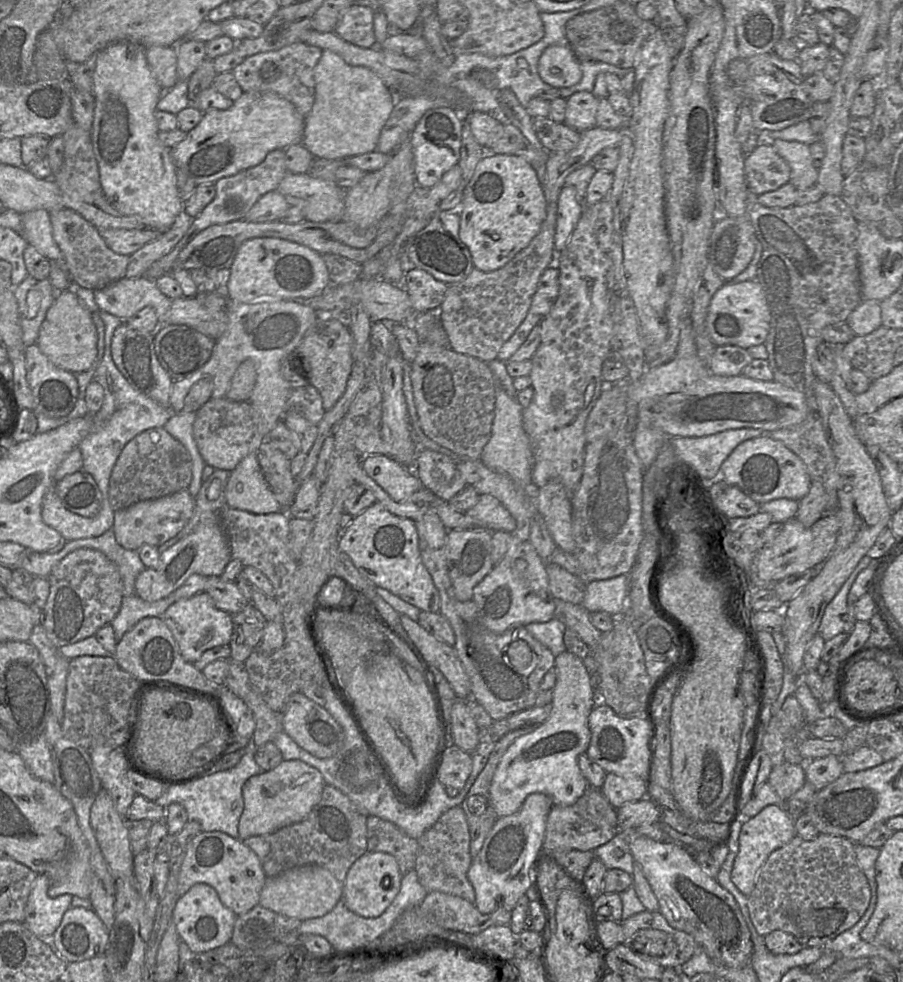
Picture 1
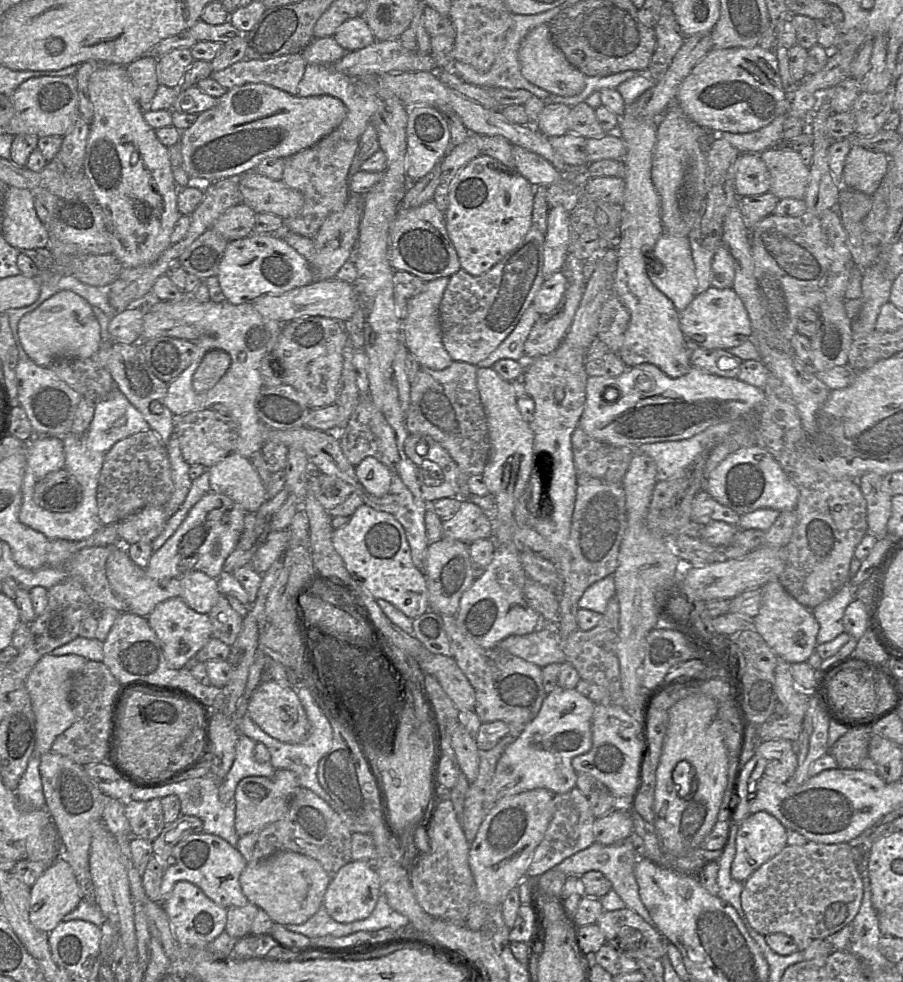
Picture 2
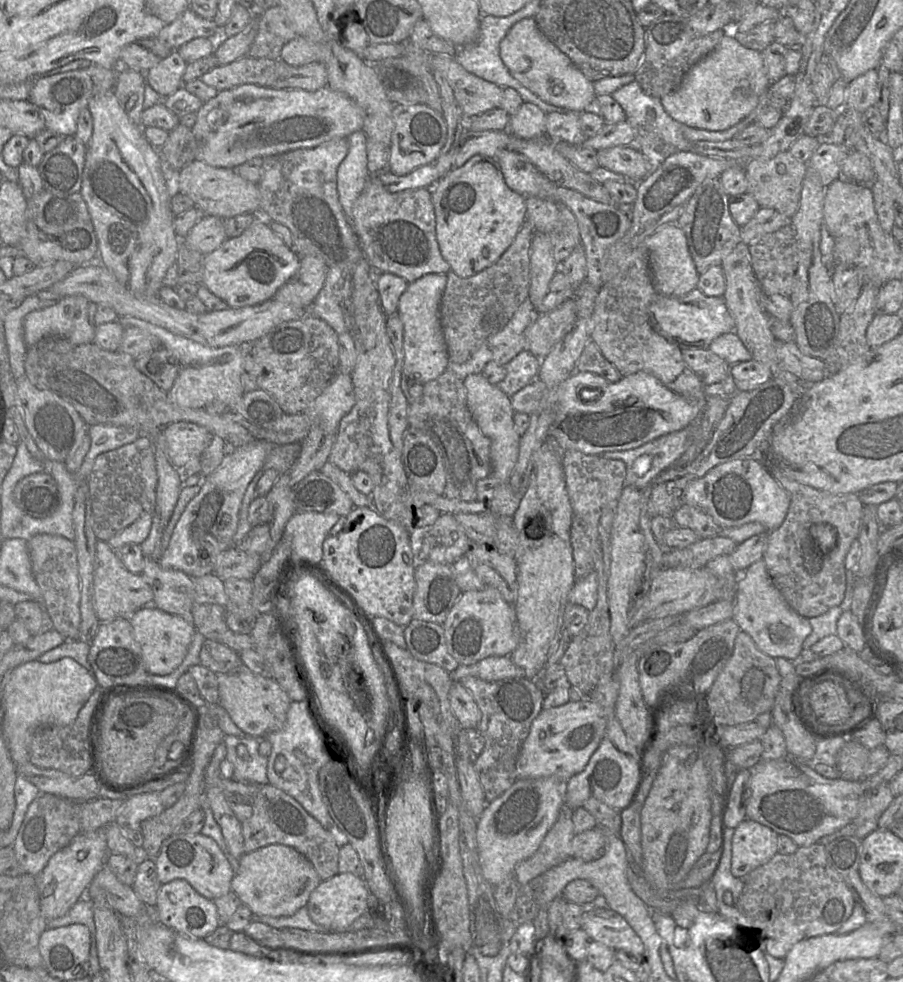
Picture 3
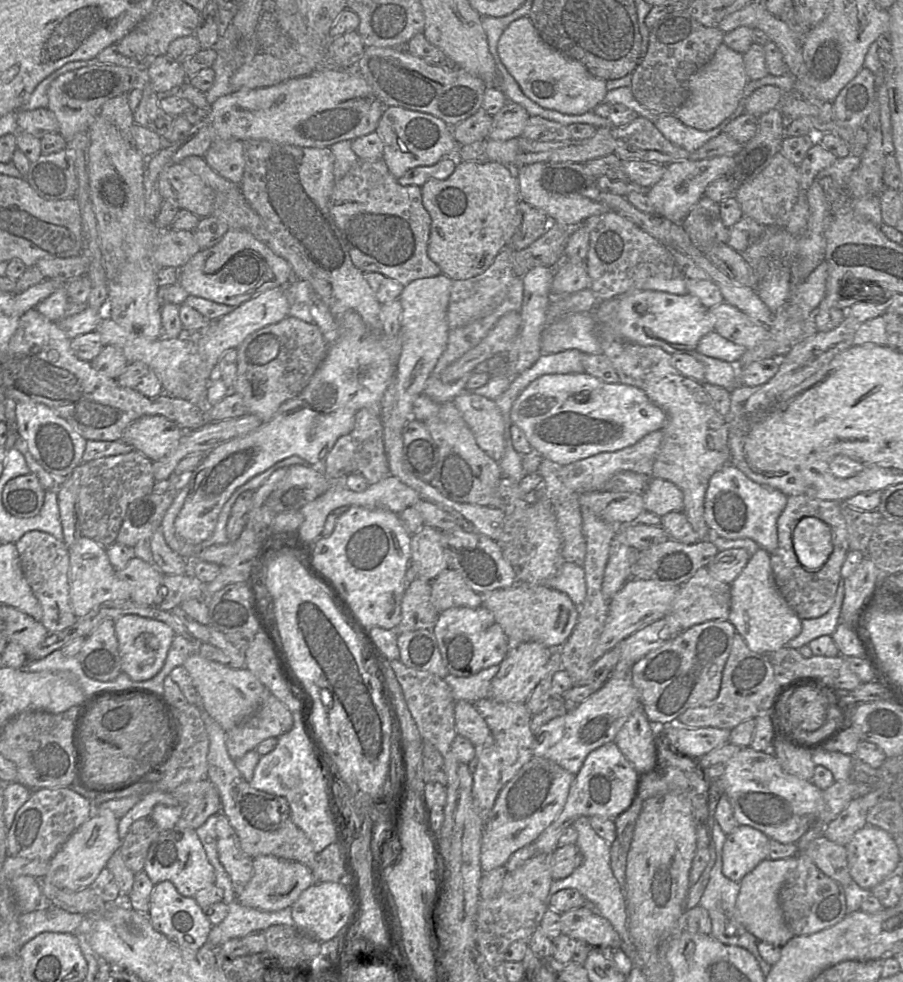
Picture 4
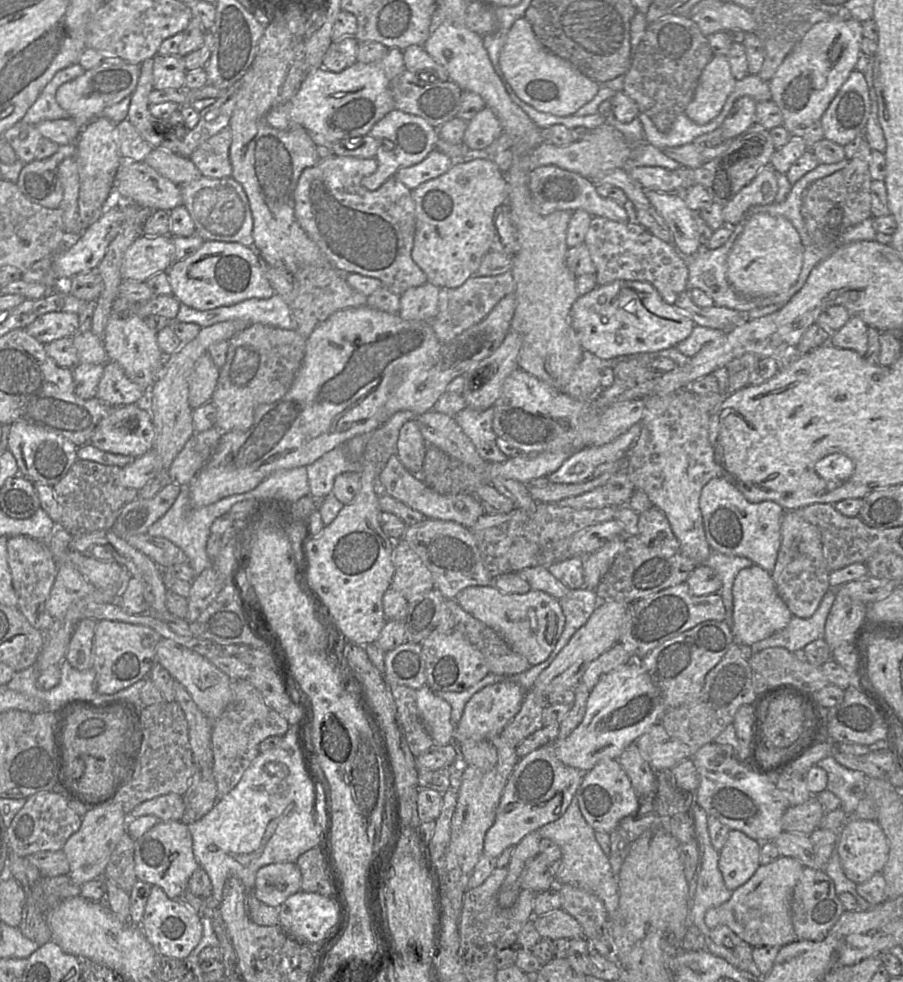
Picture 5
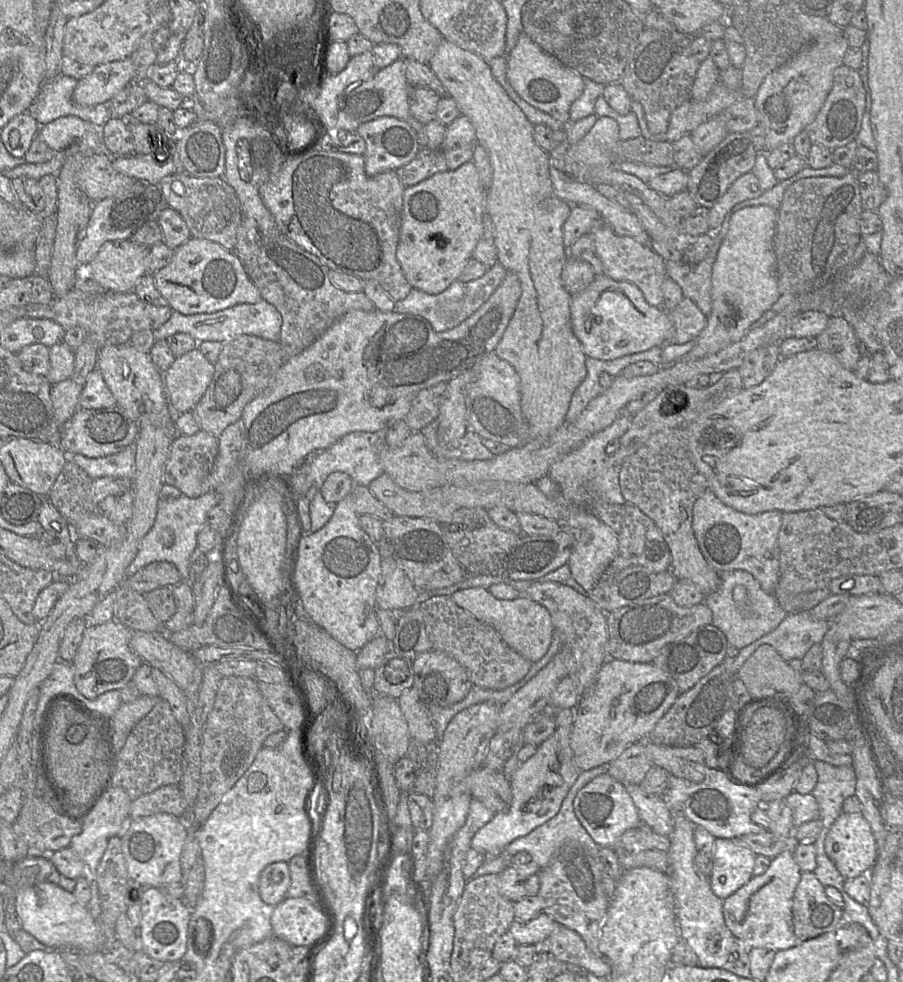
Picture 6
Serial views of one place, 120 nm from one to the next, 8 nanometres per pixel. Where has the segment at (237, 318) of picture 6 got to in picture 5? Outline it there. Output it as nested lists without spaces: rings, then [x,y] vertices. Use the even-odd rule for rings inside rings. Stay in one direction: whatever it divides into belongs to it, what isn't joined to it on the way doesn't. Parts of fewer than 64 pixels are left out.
[[[278,294],[270,298],[250,298],[231,306],[221,306],[209,310],[196,310],[180,304],[176,321],[194,323],[201,328],[219,322],[241,319],[252,324],[264,324],[282,329],[296,329],[289,306]]]

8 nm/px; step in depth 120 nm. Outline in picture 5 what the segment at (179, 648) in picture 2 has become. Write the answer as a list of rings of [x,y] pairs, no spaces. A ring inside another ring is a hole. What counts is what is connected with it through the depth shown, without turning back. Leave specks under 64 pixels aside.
[[[113,620],[98,621],[92,647],[94,690],[99,694],[114,694],[147,676],[156,662],[156,646],[161,639],[158,632],[146,625]]]

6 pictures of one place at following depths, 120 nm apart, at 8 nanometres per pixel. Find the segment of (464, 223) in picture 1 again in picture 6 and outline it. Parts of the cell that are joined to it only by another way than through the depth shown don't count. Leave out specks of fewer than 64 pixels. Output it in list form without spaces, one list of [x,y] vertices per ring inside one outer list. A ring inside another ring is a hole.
[[[472,161],[404,189],[396,256],[414,289],[439,294],[458,279],[483,234],[486,191]]]

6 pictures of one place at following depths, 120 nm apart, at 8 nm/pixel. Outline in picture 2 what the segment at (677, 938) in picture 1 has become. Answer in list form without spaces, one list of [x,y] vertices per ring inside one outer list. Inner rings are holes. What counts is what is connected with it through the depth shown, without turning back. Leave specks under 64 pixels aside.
[[[629,908],[604,911],[596,924],[607,944],[634,960],[644,957],[661,959],[667,954],[669,941]]]

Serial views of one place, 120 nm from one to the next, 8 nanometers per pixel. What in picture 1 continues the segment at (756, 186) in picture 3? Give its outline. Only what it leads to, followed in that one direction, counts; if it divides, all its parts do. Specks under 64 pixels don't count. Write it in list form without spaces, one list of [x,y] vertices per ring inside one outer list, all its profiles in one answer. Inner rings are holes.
[[[776,139],[773,143],[776,152],[788,163],[790,182],[797,190],[815,185],[818,169],[814,166],[809,145],[797,141]]]

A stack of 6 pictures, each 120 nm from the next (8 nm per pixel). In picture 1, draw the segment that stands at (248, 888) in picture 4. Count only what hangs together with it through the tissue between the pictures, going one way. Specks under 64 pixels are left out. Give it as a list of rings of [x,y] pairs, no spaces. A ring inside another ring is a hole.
[[[312,864],[286,870],[274,877],[266,877],[259,905],[276,914],[305,921],[329,913],[342,896],[343,884],[328,869]]]

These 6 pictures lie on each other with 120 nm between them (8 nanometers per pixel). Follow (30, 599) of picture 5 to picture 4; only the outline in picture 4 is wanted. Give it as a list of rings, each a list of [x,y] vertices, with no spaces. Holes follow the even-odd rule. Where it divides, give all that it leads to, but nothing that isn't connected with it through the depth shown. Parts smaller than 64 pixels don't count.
[[[30,531],[15,546],[23,575],[42,607],[41,624],[47,632],[61,631],[73,625],[77,616],[73,612],[69,596],[69,552],[65,542],[45,532]]]

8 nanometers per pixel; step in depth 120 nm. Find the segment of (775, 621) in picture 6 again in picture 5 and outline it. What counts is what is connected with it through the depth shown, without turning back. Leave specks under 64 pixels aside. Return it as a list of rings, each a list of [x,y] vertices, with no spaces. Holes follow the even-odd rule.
[[[711,549],[706,564],[713,568],[719,576],[722,586],[719,594],[722,597],[726,617],[725,622],[730,626],[733,619],[733,583],[737,574],[744,568],[754,565],[753,561],[743,556],[726,555]]]

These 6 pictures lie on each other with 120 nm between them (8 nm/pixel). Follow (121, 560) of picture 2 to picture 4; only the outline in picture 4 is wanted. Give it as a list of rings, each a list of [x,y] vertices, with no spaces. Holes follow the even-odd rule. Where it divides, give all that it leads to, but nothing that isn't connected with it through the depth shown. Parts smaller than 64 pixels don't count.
[[[79,537],[68,546],[69,552],[69,596],[74,614],[86,615],[91,609],[110,600],[131,600],[129,585],[119,579],[104,546],[90,538]]]

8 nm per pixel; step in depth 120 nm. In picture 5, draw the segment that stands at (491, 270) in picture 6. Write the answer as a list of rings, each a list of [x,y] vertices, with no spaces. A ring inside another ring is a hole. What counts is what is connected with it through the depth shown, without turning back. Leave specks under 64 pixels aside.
[[[511,271],[497,276],[473,275],[457,288],[441,288],[438,297],[438,312],[430,321],[438,340],[446,343],[469,327],[479,323],[507,294],[514,293],[516,284]]]

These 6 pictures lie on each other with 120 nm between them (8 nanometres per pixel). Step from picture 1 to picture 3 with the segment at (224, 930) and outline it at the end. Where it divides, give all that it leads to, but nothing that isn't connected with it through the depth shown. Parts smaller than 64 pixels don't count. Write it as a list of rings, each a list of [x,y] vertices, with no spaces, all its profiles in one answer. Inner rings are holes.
[[[175,879],[161,885],[154,907],[155,918],[162,925],[195,939],[204,939],[219,927],[219,916],[213,900],[200,895],[183,879]]]

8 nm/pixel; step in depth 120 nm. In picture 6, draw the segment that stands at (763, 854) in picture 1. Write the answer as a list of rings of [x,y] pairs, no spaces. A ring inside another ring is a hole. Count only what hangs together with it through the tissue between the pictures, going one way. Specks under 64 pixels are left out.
[[[716,838],[709,873],[713,893],[725,900],[753,877],[756,854],[733,839]]]

